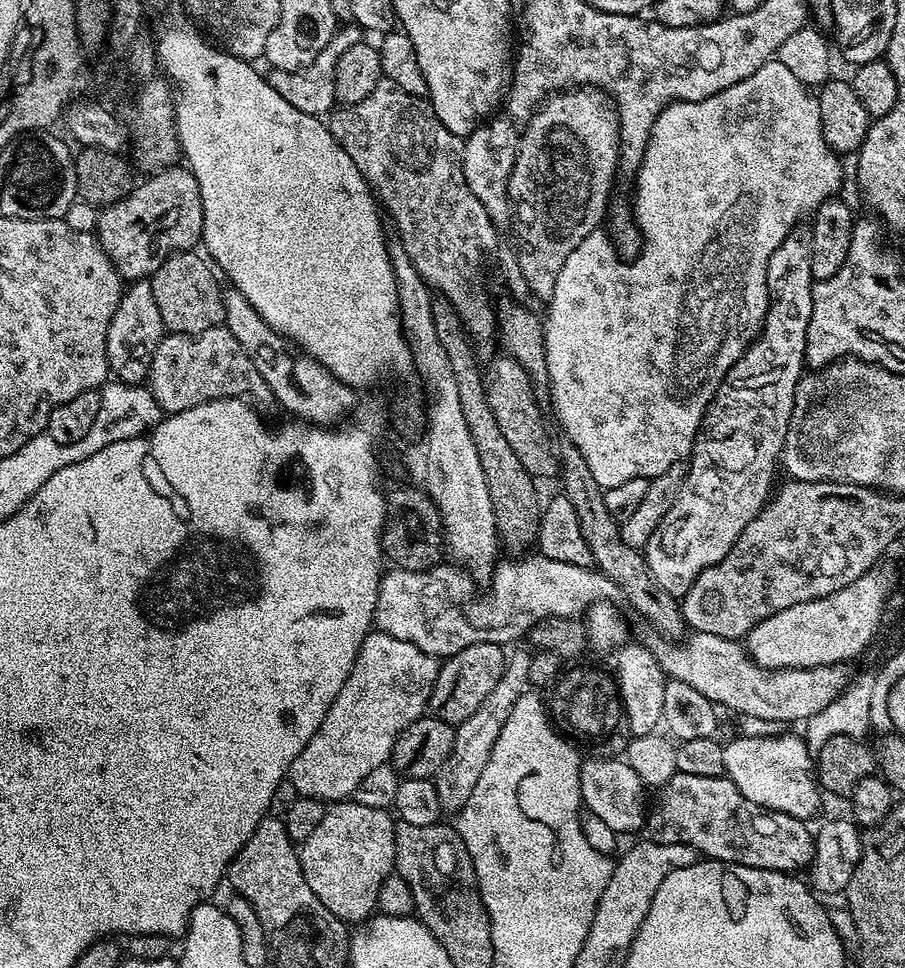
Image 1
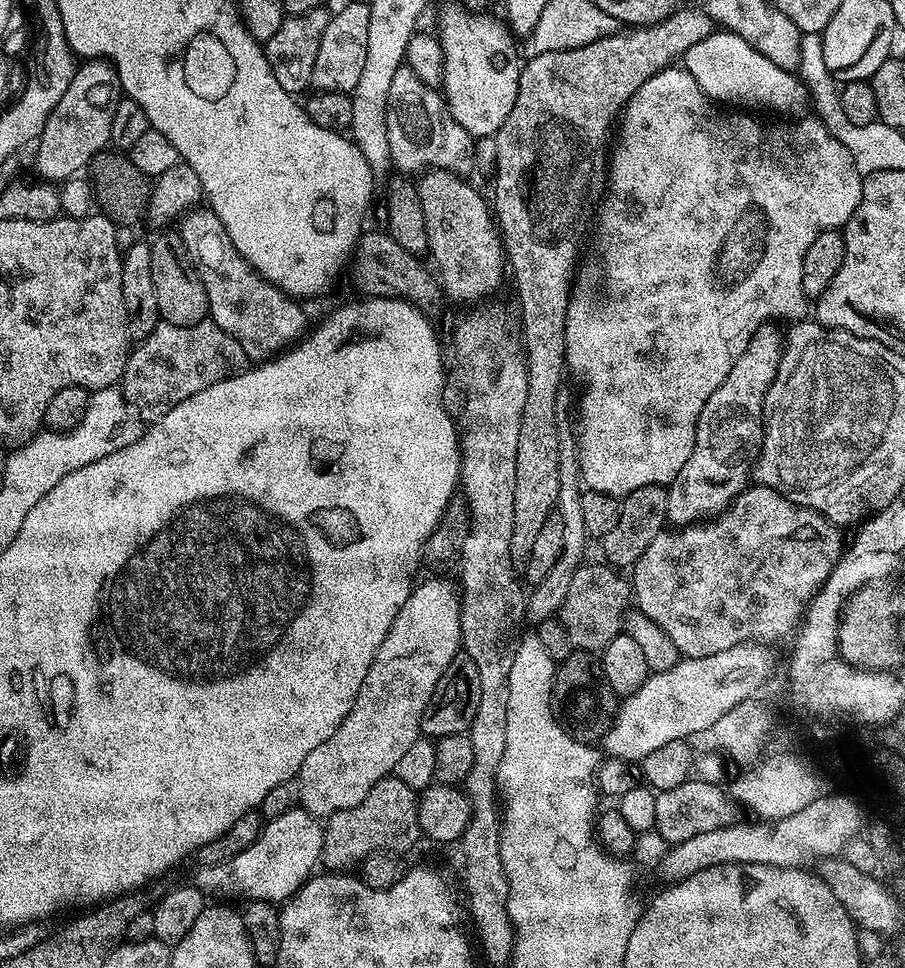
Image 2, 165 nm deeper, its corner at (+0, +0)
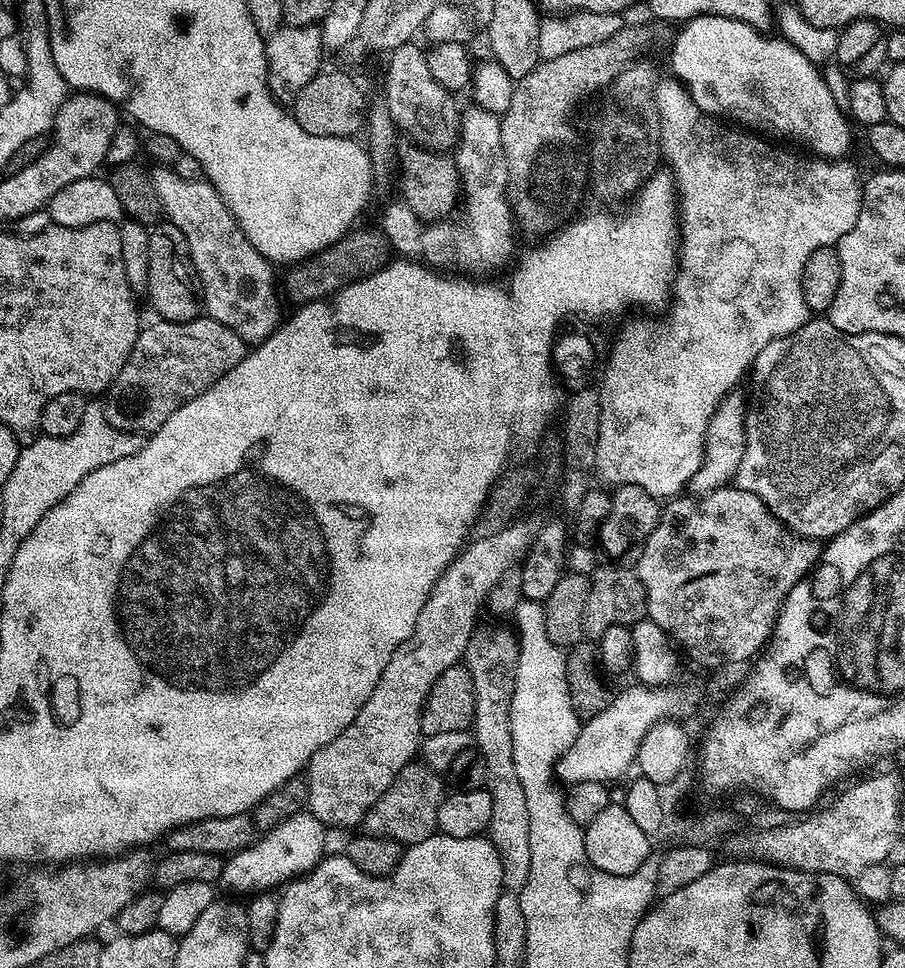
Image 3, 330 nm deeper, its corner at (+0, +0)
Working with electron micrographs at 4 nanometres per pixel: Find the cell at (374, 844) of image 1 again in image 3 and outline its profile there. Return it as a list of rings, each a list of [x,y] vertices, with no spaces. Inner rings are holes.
[[[413,762],[402,766],[398,778],[374,802],[368,815],[364,817],[363,827],[373,836],[394,838],[405,846],[417,844],[426,838],[437,835],[438,810],[446,795],[445,777],[424,762]]]

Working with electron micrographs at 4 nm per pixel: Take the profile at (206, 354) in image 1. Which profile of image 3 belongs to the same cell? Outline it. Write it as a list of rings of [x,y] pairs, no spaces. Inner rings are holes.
[[[201,314],[197,320],[170,324],[155,322],[141,327],[138,342],[130,350],[130,358],[118,378],[112,380],[107,392],[102,396],[102,407],[106,422],[114,430],[151,434],[159,430],[162,422],[186,402],[202,394],[222,374],[234,370],[246,355],[246,345],[230,326]]]

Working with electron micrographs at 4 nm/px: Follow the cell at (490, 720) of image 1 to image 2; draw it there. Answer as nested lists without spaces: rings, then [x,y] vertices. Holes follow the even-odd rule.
[[[562,386],[555,395],[555,425],[558,426],[558,480],[559,480],[559,502],[557,513],[563,523],[563,550],[558,562],[551,567],[546,578],[535,581],[533,590],[526,600],[526,620],[529,625],[538,626],[542,622],[553,619],[559,613],[562,602],[566,602],[566,594],[570,590],[570,582],[574,582],[574,574],[584,563],[586,556],[586,538],[588,531],[583,521],[581,491],[582,481],[580,478],[579,445],[574,439],[574,432],[569,428],[570,416],[568,410],[574,406],[574,396],[568,387]]]

